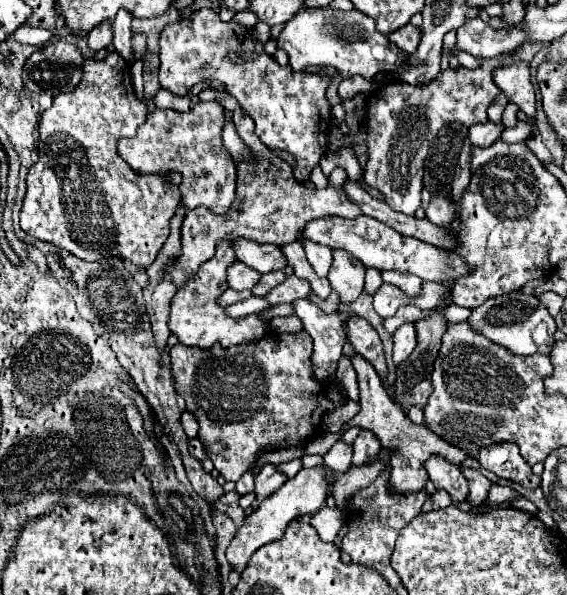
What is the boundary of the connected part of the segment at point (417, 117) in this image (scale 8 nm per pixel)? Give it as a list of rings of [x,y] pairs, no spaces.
[[[517,50],[505,52],[501,56],[483,60],[481,68],[469,70],[459,66],[457,70],[447,68],[437,74],[429,84],[411,86],[407,82],[389,82],[379,86],[367,98],[367,164],[365,164],[365,184],[377,188],[385,194],[385,202],[403,214],[415,214],[421,206],[423,190],[423,160],[437,132],[453,122],[467,128],[475,124],[489,122],[487,108],[501,92],[491,78],[491,70],[515,58]]]

